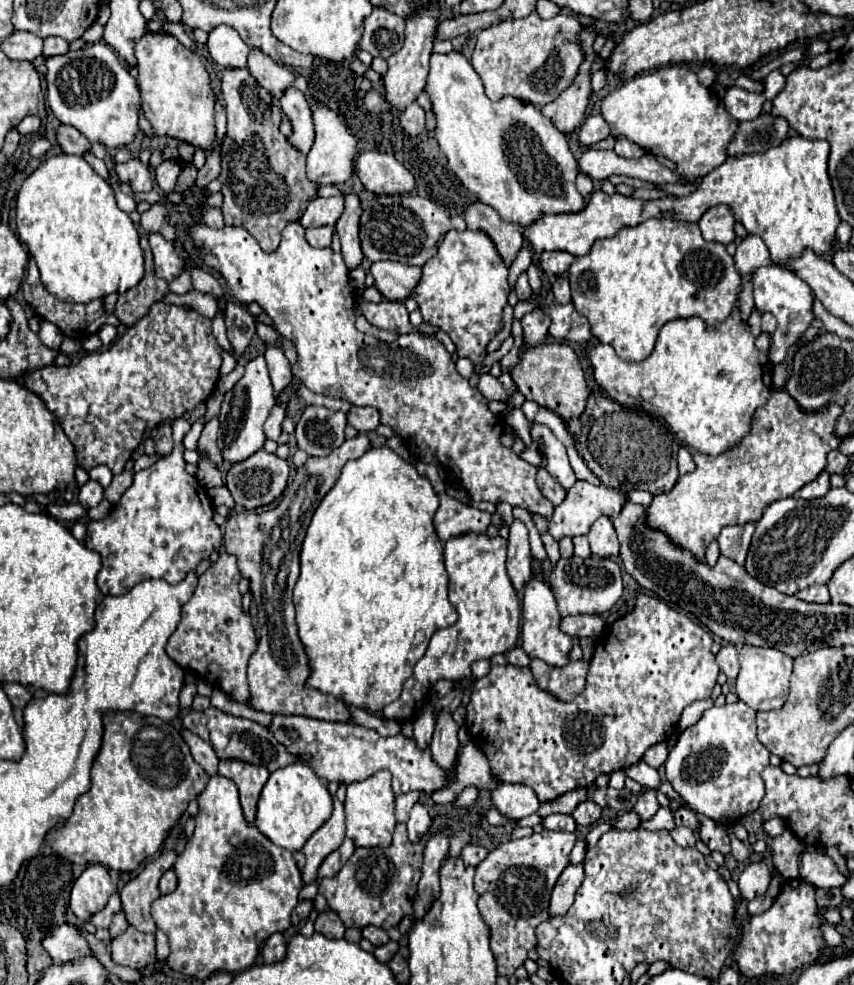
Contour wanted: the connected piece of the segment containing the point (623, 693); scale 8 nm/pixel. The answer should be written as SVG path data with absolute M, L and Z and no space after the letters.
M639 594L633 612L609 624L597 642L587 686L571 702L563 702L541 690L527 666L491 666L487 676L475 680L465 726L471 742L485 752L497 782L525 784L535 790L539 802L553 802L565 792L591 786L599 774L627 770L641 760L649 746L673 734L687 704L709 698L717 684L719 666L711 654L711 634L660 598Z

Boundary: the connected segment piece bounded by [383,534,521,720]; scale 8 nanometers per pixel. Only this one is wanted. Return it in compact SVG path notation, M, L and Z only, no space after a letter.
M465 534L457 536L445 542L445 568L449 572L449 602L455 606L459 618L455 624L449 628L437 630L431 636L429 648L425 656L417 662L415 674L413 674L413 700L395 700L389 706L383 708L385 718L395 718L395 720L405 720L409 714L417 714L417 706L421 708L425 700L429 698L429 690L437 680L465 680L471 676L471 664L475 660L491 658L495 654L503 654L511 648L515 648L517 638L519 638L519 620L521 620L521 606L517 592L511 586L511 580L505 570L505 558L507 558L507 542L503 538L489 538L489 536L479 536L479 534Z

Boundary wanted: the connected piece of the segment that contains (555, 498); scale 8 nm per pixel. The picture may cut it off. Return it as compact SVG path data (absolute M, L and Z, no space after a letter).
M541 466L539 472L537 472L537 486L541 490L541 494L551 500L555 506L561 504L565 500L565 488L563 486L557 486L557 482L549 476L549 472Z

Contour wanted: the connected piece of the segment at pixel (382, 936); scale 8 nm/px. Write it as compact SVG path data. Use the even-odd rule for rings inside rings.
M365 926L361 932L363 932L363 938L367 938L373 946L383 946L383 944L389 942L387 932L379 926Z

